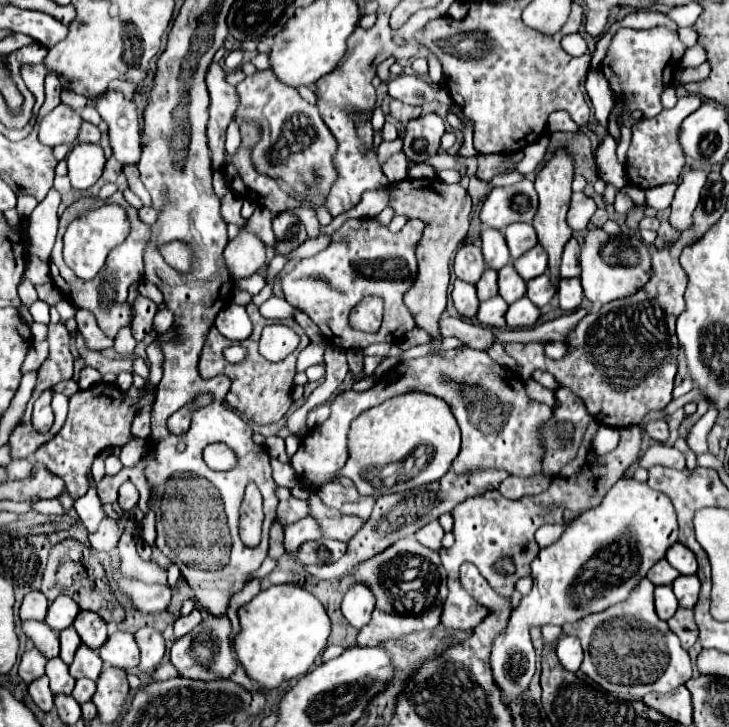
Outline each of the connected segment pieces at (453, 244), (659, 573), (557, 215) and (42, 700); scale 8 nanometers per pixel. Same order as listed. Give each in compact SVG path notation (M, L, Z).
M434 177L434 179L418 180L407 178L400 183L392 183L388 187L388 195L390 195L388 207L394 209L394 215L405 215L426 223L424 235L418 241L418 249L416 249L418 275L412 283L412 289L406 291L404 303L410 309L416 321L416 327L424 329L434 341L442 341L438 319L440 319L440 313L446 309L450 259L454 257L456 249L460 247L460 243L468 233L470 211L472 211L470 193L460 183L446 185L438 177Z
M658 561L656 565L652 565L652 569L648 571L648 579L654 583L654 585L672 585L672 581L678 577L680 573L666 561Z
M558 151L554 155L552 161L548 161L540 173L536 175L536 193L540 197L540 205L538 205L538 213L534 217L534 229L538 233L538 243L546 249L548 257L550 257L550 279L554 283L554 287L558 285L560 277L558 277L558 265L560 265L560 257L562 257L562 249L566 245L566 241L570 241L572 237L572 229L570 225L566 223L566 211L568 211L568 203L570 203L570 195L572 195L572 175L574 175L574 167L572 167L572 159L564 153L564 151Z
M46 675L40 677L40 679L36 679L36 681L32 681L28 685L28 693L30 693L30 697L34 699L34 703L42 711L50 711L54 707L54 693L48 687L48 677Z

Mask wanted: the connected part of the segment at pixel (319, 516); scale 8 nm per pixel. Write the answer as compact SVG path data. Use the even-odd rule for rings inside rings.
M314 491L310 493L308 501L310 501L310 515L320 523L320 527L324 529L324 537L328 537L328 539L338 539L338 541L346 543L364 525L364 521L360 517L344 515L344 513L338 513L338 509L330 509L330 507L322 505L322 501L318 499L318 495Z

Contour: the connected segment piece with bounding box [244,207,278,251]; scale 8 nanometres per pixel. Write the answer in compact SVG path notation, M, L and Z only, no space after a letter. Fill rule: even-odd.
M256 207L254 215L248 219L248 225L246 225L244 229L258 233L260 239L264 241L264 245L274 251L274 245L276 245L278 241L276 241L276 237L272 235L272 213L270 213L268 209Z

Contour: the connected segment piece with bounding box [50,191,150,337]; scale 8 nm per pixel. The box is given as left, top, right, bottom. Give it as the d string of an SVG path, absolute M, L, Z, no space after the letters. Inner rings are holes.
M120 191L114 193L112 197L108 197L106 201L100 201L98 197L84 197L84 199L76 201L76 203L72 203L72 205L62 213L62 217L60 217L60 229L58 229L56 245L54 245L54 251L52 251L52 255L50 255L50 275L52 275L52 279L58 283L58 287L64 289L64 283L68 285L70 291L64 291L66 297L72 299L74 307L92 311L92 313L96 315L96 319L98 319L98 325L102 327L102 331L104 331L108 337L116 337L118 329L120 329L120 327L126 327L126 325L130 323L130 319L132 319L132 309L130 309L130 305L126 305L126 295L128 295L128 287L144 277L144 249L146 249L148 241L150 241L150 227L140 221L138 209L134 209L134 207L124 199L124 195L122 195ZM106 203L118 203L118 205L122 205L122 207L126 209L126 213L128 213L128 217L130 217L130 221L132 221L132 231L130 231L130 237L126 237L126 241L124 241L122 245L118 245L118 247L114 247L114 249L110 251L110 255L108 255L108 259L106 259L106 265L102 267L102 271L98 273L98 277L94 277L94 281L88 281L88 283L86 283L86 281L82 281L82 279L78 279L78 277L72 277L72 269L66 267L66 263L64 263L64 259L62 259L62 235L64 235L68 223L70 223L76 215L81 215L88 209L94 209Z

